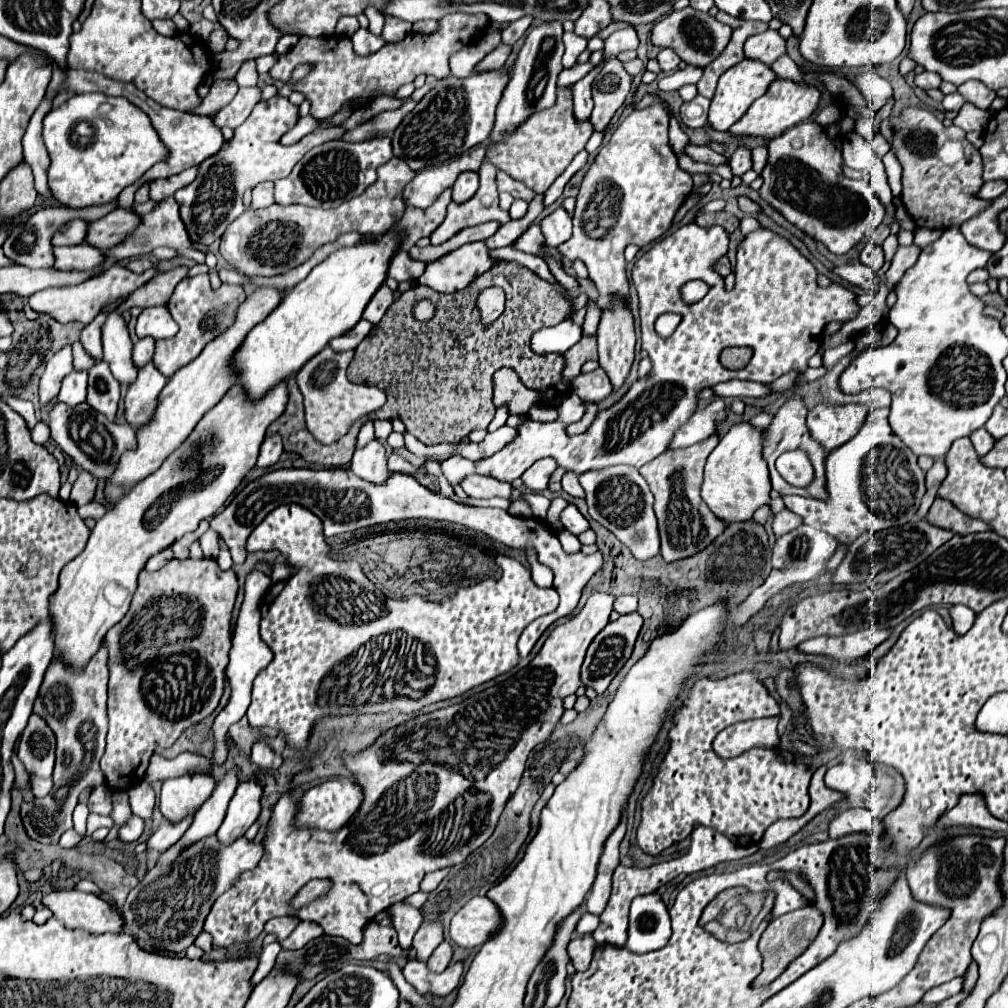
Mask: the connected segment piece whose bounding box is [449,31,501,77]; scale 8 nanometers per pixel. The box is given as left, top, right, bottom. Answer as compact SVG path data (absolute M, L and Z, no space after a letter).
M501 31L491 33L467 47L461 47L457 53L453 53L449 57L449 69L455 77L467 77L473 73L475 65L487 55L491 53L497 45L501 43Z

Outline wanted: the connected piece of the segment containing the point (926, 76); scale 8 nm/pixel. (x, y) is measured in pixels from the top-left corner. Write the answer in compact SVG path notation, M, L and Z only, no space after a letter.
M923 71L919 75L915 75L915 85L923 91L929 91L929 89L937 89L941 85L941 77L935 77L935 73L929 73L929 71Z

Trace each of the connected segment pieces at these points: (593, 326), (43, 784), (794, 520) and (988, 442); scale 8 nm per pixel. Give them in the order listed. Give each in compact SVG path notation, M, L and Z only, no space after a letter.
M589 299L589 309L587 309L587 315L585 315L585 323L583 323L583 335L589 335L589 337L595 337L597 333L597 327L599 327L599 319L601 319L601 311L597 309L595 301Z
M29 775L29 785L31 785L31 793L35 797L45 797L53 787L51 779L41 779L41 777L35 777L35 775Z
M783 509L781 513L777 513L773 517L773 533L775 537L781 537L793 529L797 529L801 525L801 519L799 517L793 517L793 513L789 513L787 509Z
M981 427L981 429L977 429L971 437L971 443L975 445L975 451L977 451L977 455L979 457L983 457L983 455L987 455L991 449L993 449L993 445L995 445L995 439Z

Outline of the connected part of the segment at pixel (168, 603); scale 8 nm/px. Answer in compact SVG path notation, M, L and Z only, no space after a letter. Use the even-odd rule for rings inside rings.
M171 559L165 567L161 567L159 571L155 573L147 573L147 571L141 571L139 575L139 585L137 585L137 591L133 595L133 601L131 601L131 609L127 611L127 615L116 625L114 625L106 634L104 641L107 641L109 645L109 699L107 699L107 717L109 717L109 731L107 731L107 749L105 749L105 755L101 757L101 771L105 775L105 785L109 787L109 791L127 791L129 785L137 783L143 779L145 771L147 771L147 765L149 765L149 759L151 755L155 753L155 749L167 749L171 747L179 737L181 733L203 721L209 711L213 711L217 705L219 705L219 699L225 691L225 667L227 667L227 653L231 649L231 615L233 615L233 603L237 599L237 577L233 575L233 571L223 571L219 569L217 561L215 559L199 559L199 561L193 561L193 559ZM163 623L177 623L179 625L179 631L175 631L177 635L183 631L187 633L187 637L177 637L177 641L173 643L165 643L161 645L161 649L155 651L155 641L159 637L159 627L161 627L161 639L163 639ZM125 777L125 787L119 785L119 779Z

